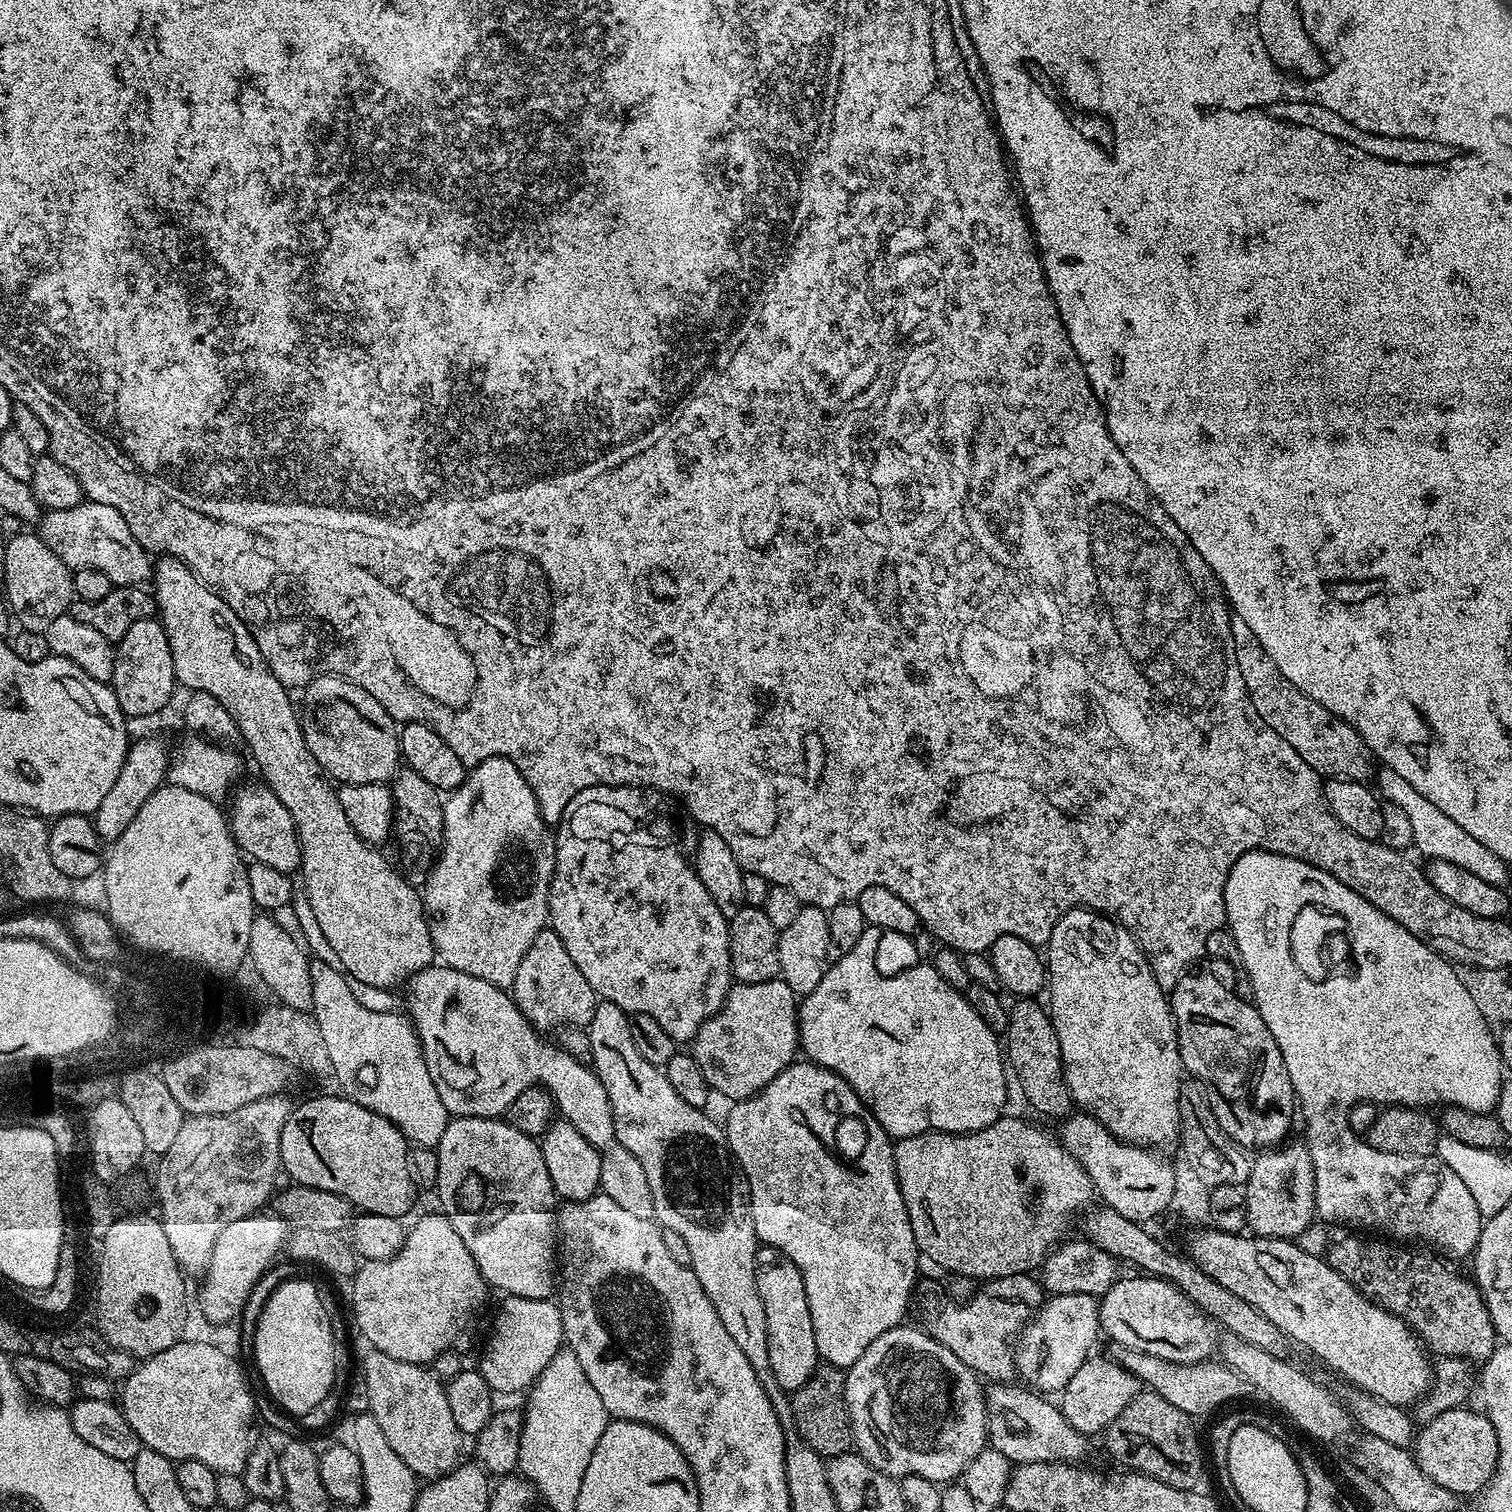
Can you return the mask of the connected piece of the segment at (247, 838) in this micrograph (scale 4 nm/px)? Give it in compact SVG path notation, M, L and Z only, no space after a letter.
M263 782L255 783L241 783L231 793L230 827L232 839L235 840L236 847L249 861L262 866L274 866L274 870L279 872L299 873L302 850L296 837L294 818L290 818L290 810L286 810L286 806L282 806L282 802L278 802L274 790L270 790Z

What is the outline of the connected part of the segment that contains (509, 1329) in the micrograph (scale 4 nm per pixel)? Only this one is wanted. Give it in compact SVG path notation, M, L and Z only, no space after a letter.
M507 1297L500 1313L492 1324L492 1337L488 1349L478 1364L478 1371L484 1376L493 1393L520 1392L531 1389L536 1379L546 1370L550 1358L562 1350L564 1327L560 1305L555 1299Z

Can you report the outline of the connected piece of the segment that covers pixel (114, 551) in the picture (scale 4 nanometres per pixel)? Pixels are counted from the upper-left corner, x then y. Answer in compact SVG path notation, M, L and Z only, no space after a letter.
M85 499L78 506L70 506L70 510L45 511L38 524L38 534L46 542L46 546L50 546L50 550L54 550L54 554L58 554L58 558L62 558L62 562L68 569L102 570L102 574L106 574L106 578L110 578L113 586L122 584L140 586L145 583L144 579L147 581L153 575L153 557L147 548L140 545L138 538L134 538L126 518L122 518L122 514L118 514L118 510L114 510L114 506L102 506L102 502Z

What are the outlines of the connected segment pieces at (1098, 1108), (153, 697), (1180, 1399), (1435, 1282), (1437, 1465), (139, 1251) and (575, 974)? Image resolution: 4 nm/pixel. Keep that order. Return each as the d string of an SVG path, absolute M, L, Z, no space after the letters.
M1074 908L1067 912L1054 926L1046 945L1046 999L1050 1009L1052 1025L1058 1038L1060 1057L1064 1063L1064 1081L1070 1090L1075 1107L1083 1110L1110 1130L1118 1139L1128 1144L1138 1144L1141 1148L1161 1150L1175 1145L1180 1139L1180 1115L1178 1114L1178 1094L1182 1083L1182 1065L1180 1063L1180 1047L1176 1037L1176 1019L1172 1017L1172 1005L1169 997L1158 986L1155 974L1144 957L1143 950L1136 943L1132 933L1113 917L1102 912L1094 912L1090 908Z
M159 619L134 622L130 630L115 645L116 661L110 681L112 692L118 698L118 706L125 717L152 716L160 712L172 700L172 691L178 688L171 658L170 642Z
M1127 1350L1119 1354L1121 1356L1118 1356L1118 1363L1127 1372L1137 1376L1147 1391L1158 1393L1162 1398L1166 1398L1166 1402L1170 1402L1170 1406L1178 1406L1178 1410L1193 1418L1201 1418L1200 1416L1206 1415L1207 1412L1214 1411L1219 1404L1224 1404L1227 1400L1236 1400L1246 1392L1243 1378L1223 1362L1175 1364L1162 1358L1154 1358L1154 1354Z
M1360 1234L1344 1235L1348 1236L1342 1237L1337 1244L1335 1241L1326 1253L1330 1267L1338 1270L1338 1274L1347 1278L1364 1296L1375 1300L1385 1310L1405 1320L1409 1328L1420 1337L1421 1344L1429 1353L1437 1357L1460 1356L1469 1362L1483 1362L1490 1358L1490 1354L1498 1347L1498 1337L1490 1322L1486 1302L1479 1288L1476 1287L1475 1279L1451 1272L1447 1268L1449 1265L1435 1255L1425 1254L1420 1250L1409 1250L1399 1243L1389 1242L1384 1238L1365 1238Z
M1468 1407L1451 1408L1438 1414L1438 1418L1427 1421L1421 1427L1424 1429L1421 1432L1419 1429L1414 1436L1414 1457L1422 1474L1426 1474L1430 1482L1446 1486L1446 1490L1455 1493L1458 1498L1478 1494L1488 1484L1498 1462L1494 1426L1483 1411Z
M137 1219L116 1224L108 1233L104 1248L100 1296L100 1301L103 1301L100 1304L100 1324L113 1344L130 1348L141 1358L147 1358L162 1354L162 1350L170 1350L170 1346L180 1343L188 1324L188 1288L184 1279L186 1273L174 1258L174 1250L170 1250L166 1230L159 1220L152 1223L152 1220Z
M548 926L540 931L538 938L534 938L530 950L526 950L526 958L522 958L521 964L518 965L518 974L514 974L510 995L516 1002L516 1008L522 1010L522 1014L532 1023L533 1028L541 1033L551 1033L563 1024L588 1025L598 1003L596 991L590 986L590 982L586 982L586 978L582 978L582 970L574 966L570 954L566 954L562 938L558 938L558 934Z

